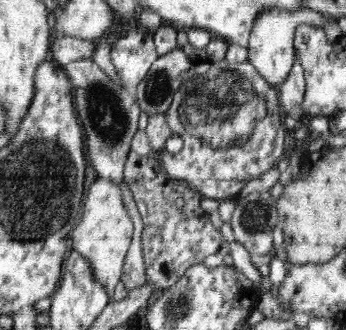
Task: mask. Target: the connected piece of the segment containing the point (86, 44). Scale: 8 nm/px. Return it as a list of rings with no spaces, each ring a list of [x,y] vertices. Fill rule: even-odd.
[[[54,35],[51,41],[50,55],[53,61],[63,67],[80,59],[92,59],[95,44],[89,39]]]

